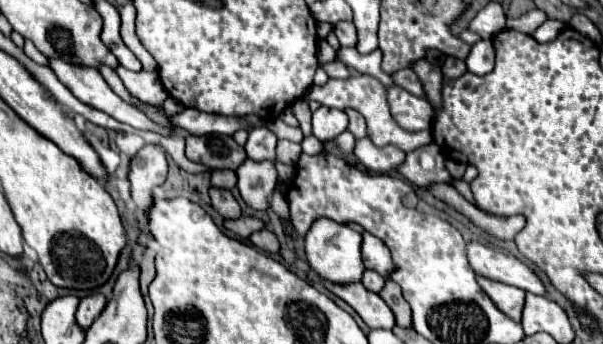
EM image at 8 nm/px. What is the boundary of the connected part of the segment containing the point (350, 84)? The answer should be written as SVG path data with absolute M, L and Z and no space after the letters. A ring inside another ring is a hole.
M360 75L350 77L348 79L329 79L324 87L310 87L310 91L304 95L304 99L314 99L320 101L322 105L336 109L356 109L368 123L368 137L376 147L386 147L386 145L394 145L398 149L402 149L404 153L410 153L414 149L420 149L428 143L432 143L432 133L430 131L416 131L410 133L406 129L402 129L392 117L390 117L390 107L388 107L388 99L386 99L386 87L372 79L369 75Z

